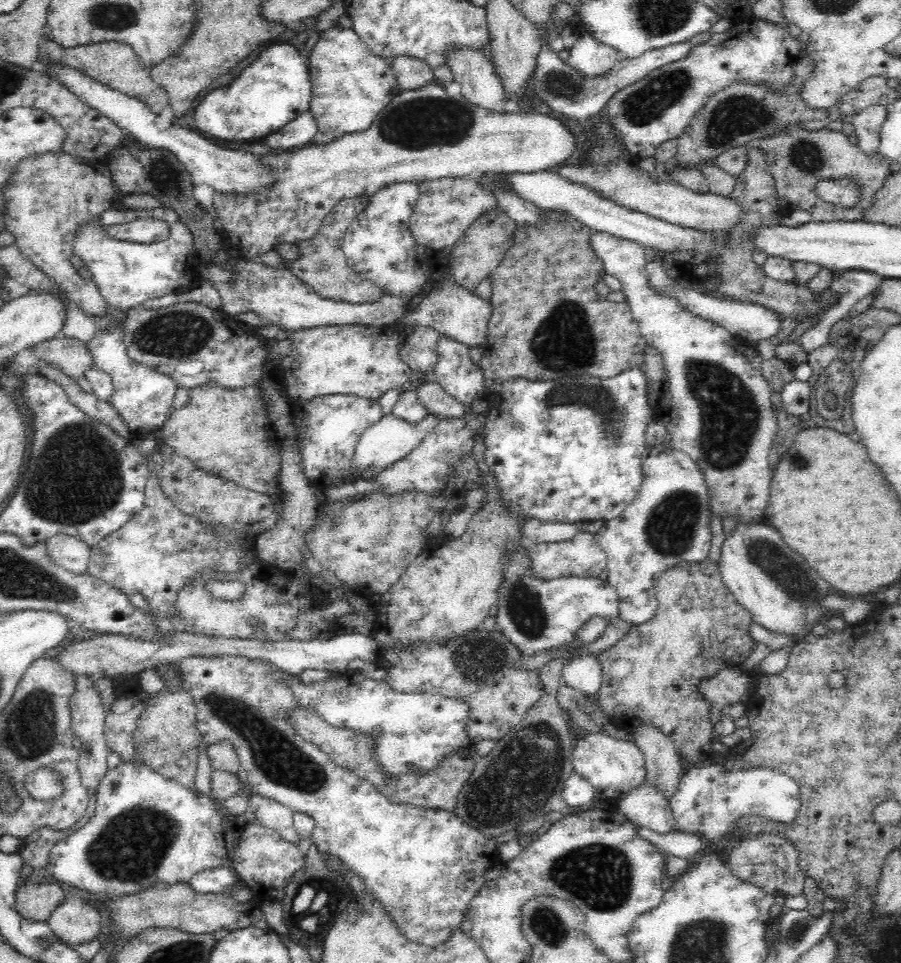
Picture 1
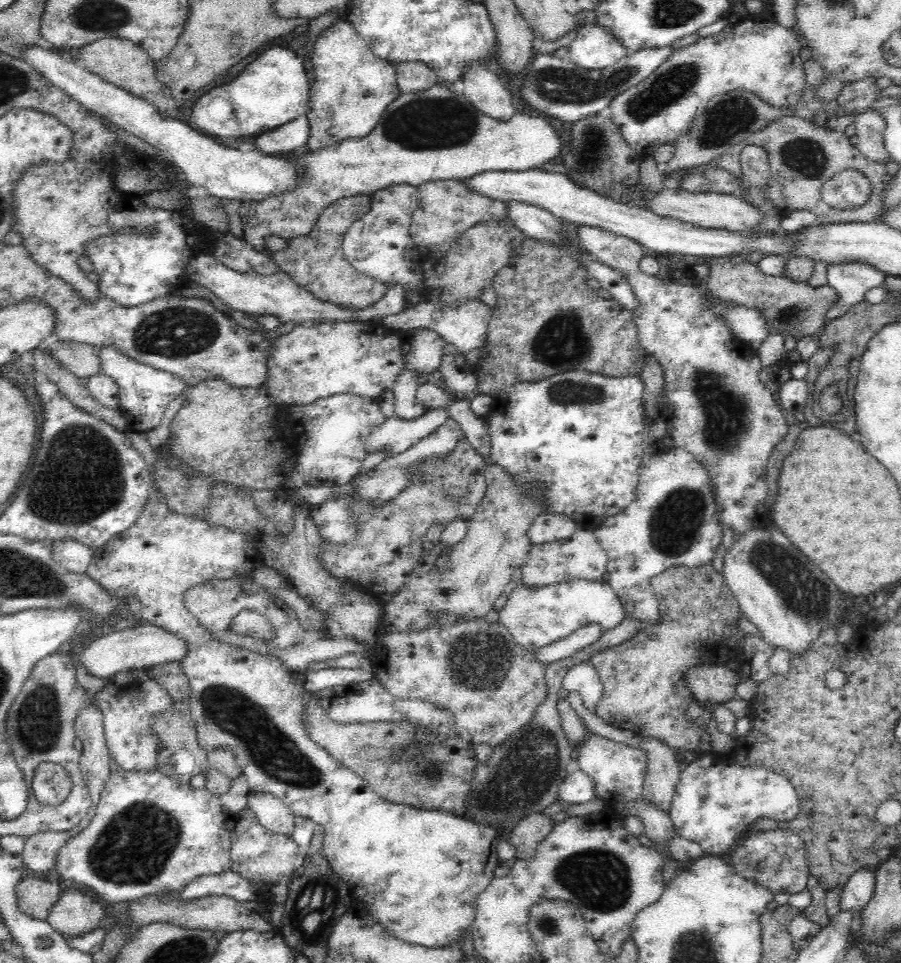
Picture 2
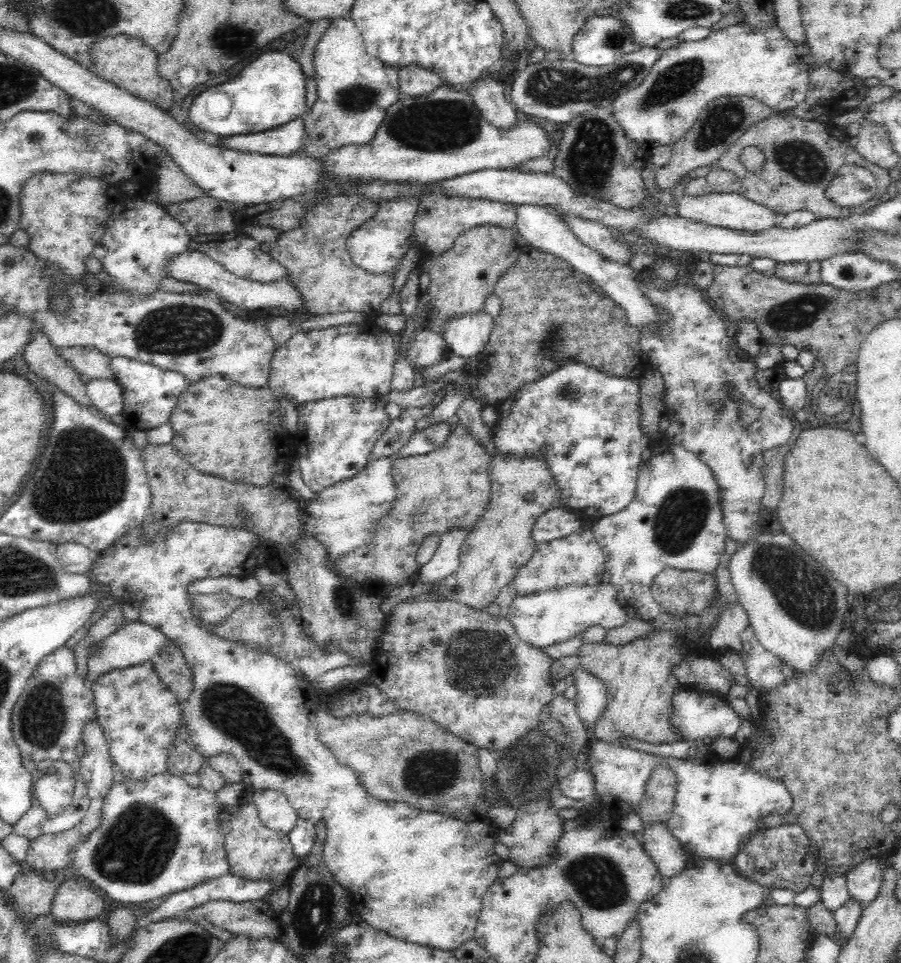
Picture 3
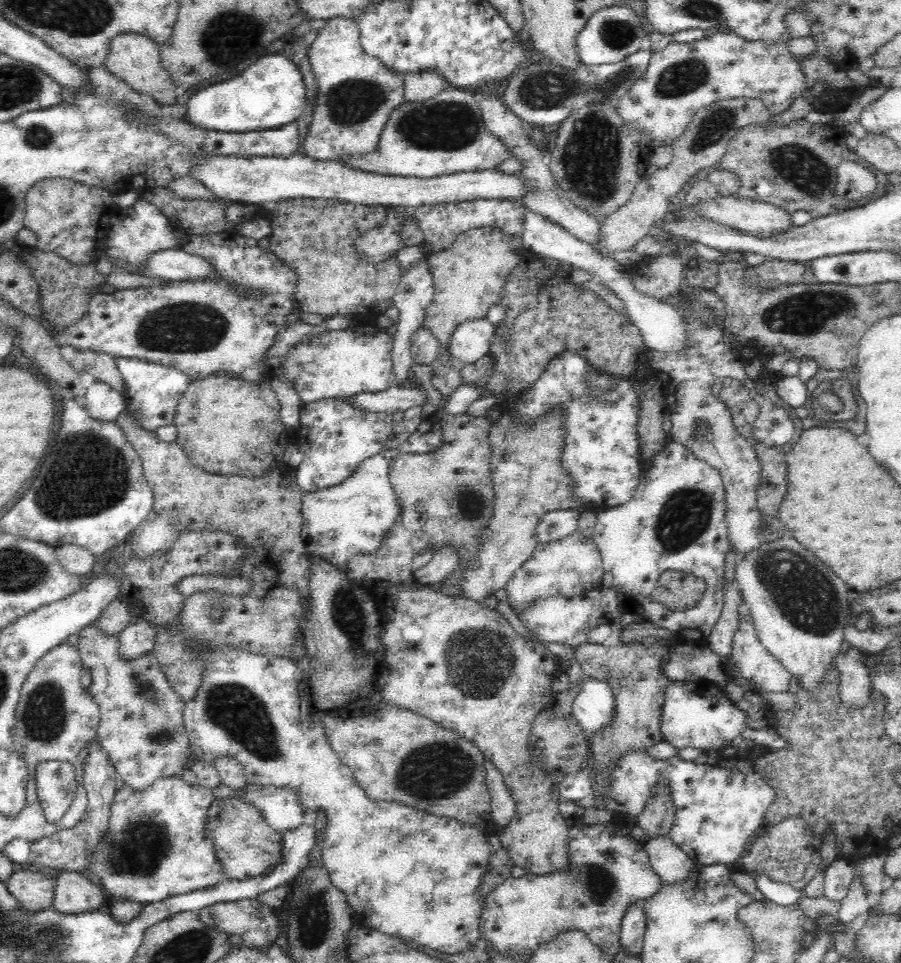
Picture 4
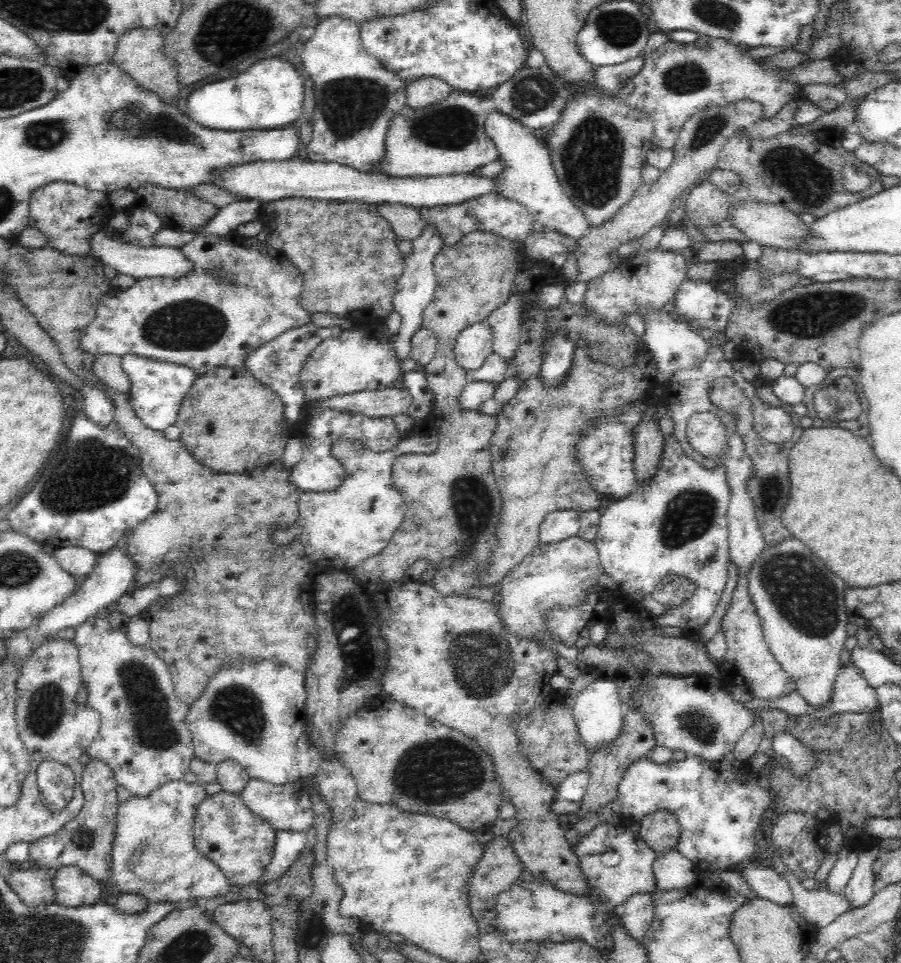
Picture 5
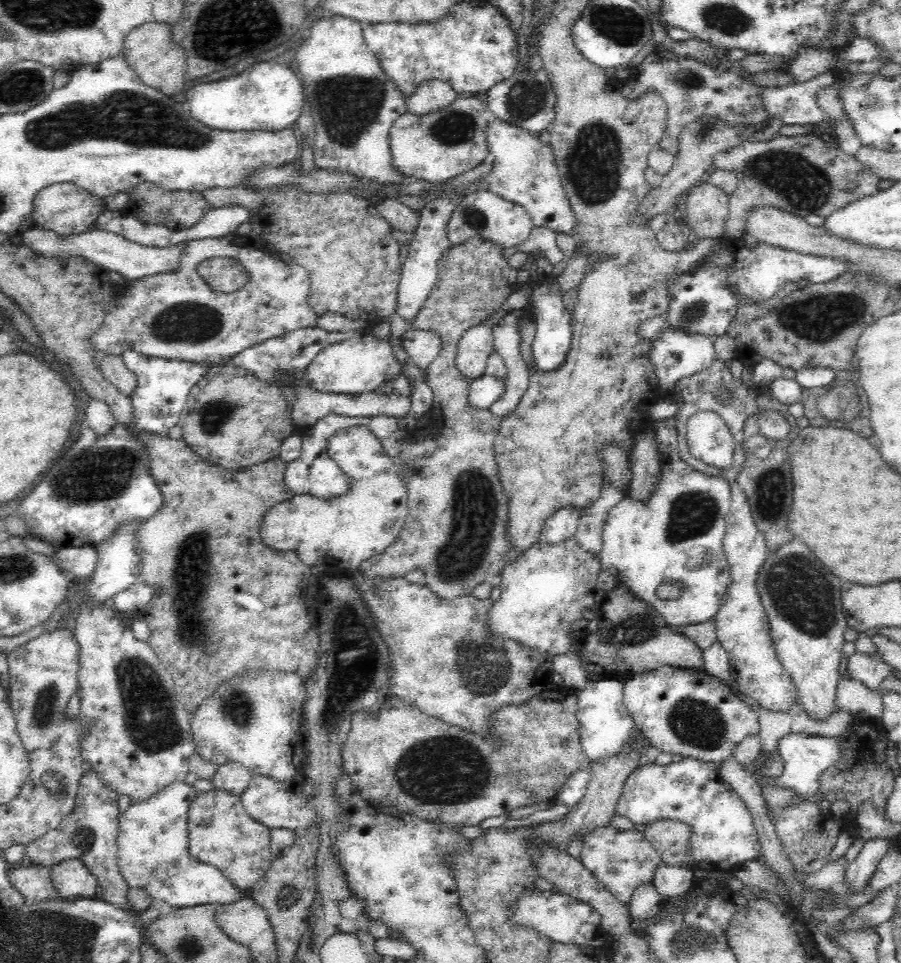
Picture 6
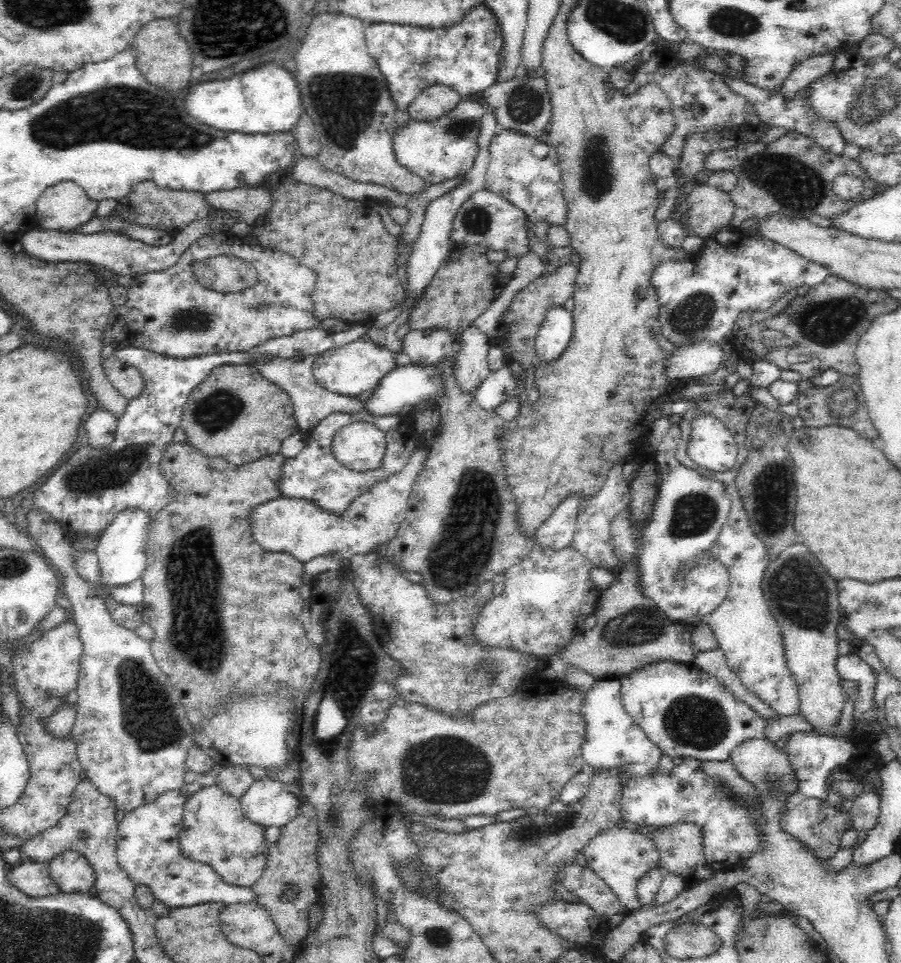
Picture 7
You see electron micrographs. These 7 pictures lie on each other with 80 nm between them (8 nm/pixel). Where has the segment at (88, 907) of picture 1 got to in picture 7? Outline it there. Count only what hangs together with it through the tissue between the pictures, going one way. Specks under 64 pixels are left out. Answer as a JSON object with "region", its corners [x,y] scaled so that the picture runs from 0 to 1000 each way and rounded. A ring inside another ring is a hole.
{"region":[[[71,883],[53,895],[55,910],[73,928],[95,927],[105,916],[105,906],[97,891],[83,883]]]}

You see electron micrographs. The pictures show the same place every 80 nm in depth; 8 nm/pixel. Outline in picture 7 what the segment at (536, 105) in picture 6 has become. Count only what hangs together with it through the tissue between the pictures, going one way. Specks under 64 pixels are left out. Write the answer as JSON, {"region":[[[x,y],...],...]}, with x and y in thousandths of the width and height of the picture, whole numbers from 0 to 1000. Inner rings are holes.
{"region":[[[583,78],[558,86],[548,85],[533,98],[541,109],[549,112],[549,119],[557,134],[577,136],[580,140],[589,140],[596,145],[602,145],[602,137],[606,135],[612,120],[610,99],[606,93],[605,80]]]}

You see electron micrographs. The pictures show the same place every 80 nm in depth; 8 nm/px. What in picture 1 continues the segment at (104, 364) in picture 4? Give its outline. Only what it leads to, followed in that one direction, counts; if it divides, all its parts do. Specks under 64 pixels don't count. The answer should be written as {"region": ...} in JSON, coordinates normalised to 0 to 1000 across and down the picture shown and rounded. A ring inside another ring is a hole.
{"region":[[[71,349],[59,350],[34,361],[38,370],[47,376],[67,381],[67,384],[87,395],[94,390],[94,385],[104,380],[95,356]]]}

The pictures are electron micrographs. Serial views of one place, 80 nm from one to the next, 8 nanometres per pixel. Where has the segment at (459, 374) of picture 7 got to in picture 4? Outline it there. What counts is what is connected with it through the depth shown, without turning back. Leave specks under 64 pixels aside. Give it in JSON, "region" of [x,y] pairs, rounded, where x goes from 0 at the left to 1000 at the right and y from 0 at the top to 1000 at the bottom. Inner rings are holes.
{"region":[[[541,331],[511,335],[501,347],[499,368],[514,379],[526,378],[543,369],[549,344]]]}

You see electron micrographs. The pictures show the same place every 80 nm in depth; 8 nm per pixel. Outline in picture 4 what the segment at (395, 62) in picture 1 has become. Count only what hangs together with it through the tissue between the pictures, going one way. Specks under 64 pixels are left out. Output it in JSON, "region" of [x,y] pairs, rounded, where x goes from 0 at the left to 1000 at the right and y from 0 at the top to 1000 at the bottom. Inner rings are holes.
{"region":[[[468,74],[467,76],[448,77],[450,104],[453,106],[471,106],[488,94],[499,91],[499,88],[488,78]]]}

